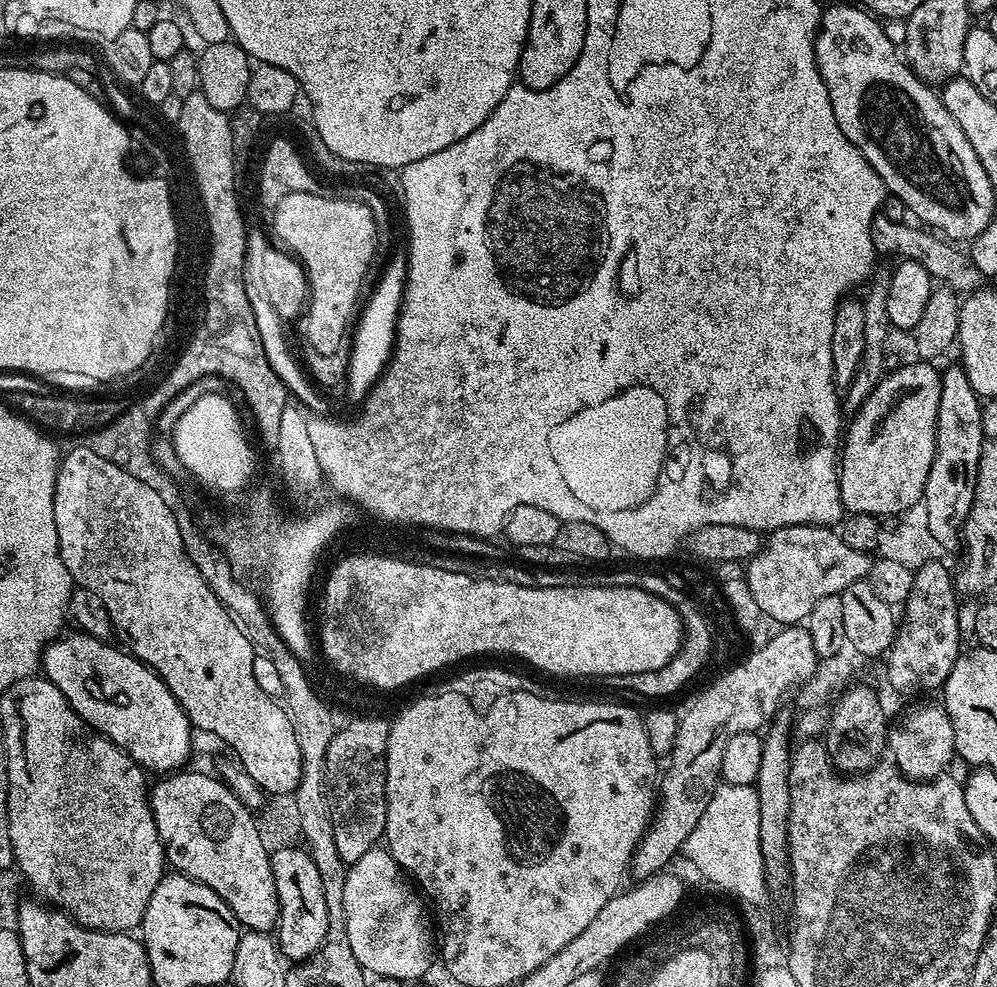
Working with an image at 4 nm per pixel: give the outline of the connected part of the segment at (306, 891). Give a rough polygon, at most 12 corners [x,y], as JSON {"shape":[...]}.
{"shape":[[303,847],[270,855],[280,955],[306,960],[328,933],[326,894]]}

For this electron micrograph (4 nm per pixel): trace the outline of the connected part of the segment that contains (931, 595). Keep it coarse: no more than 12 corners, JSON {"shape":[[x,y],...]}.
{"shape":[[951,570],[915,571],[886,678],[941,689],[962,650]]}

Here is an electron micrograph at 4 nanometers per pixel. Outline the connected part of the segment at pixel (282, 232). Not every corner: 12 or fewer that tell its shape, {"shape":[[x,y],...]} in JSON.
{"shape":[[291,192],[271,213],[308,273],[311,351],[333,354],[378,252],[372,211]]}

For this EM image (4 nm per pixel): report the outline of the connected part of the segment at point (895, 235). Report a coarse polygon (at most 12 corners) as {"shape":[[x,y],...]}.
{"shape":[[878,214],[872,241],[881,257],[918,262],[957,294],[981,274],[955,243]]}

